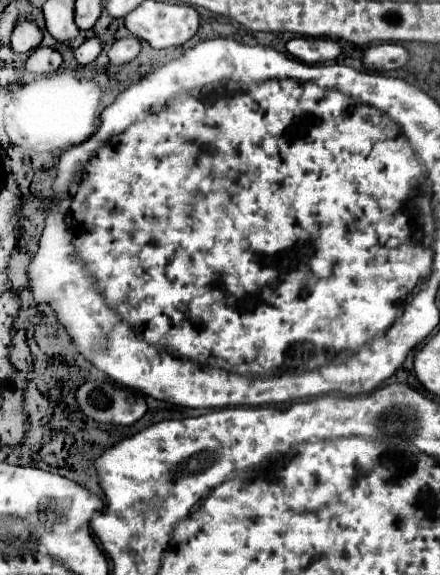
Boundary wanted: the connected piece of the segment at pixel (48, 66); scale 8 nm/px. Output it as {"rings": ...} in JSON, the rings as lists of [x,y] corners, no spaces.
{"rings":[[[37,47],[35,51],[31,51],[25,69],[37,75],[45,75],[45,73],[53,73],[57,71],[61,65],[61,55],[51,49],[51,47]]]}

